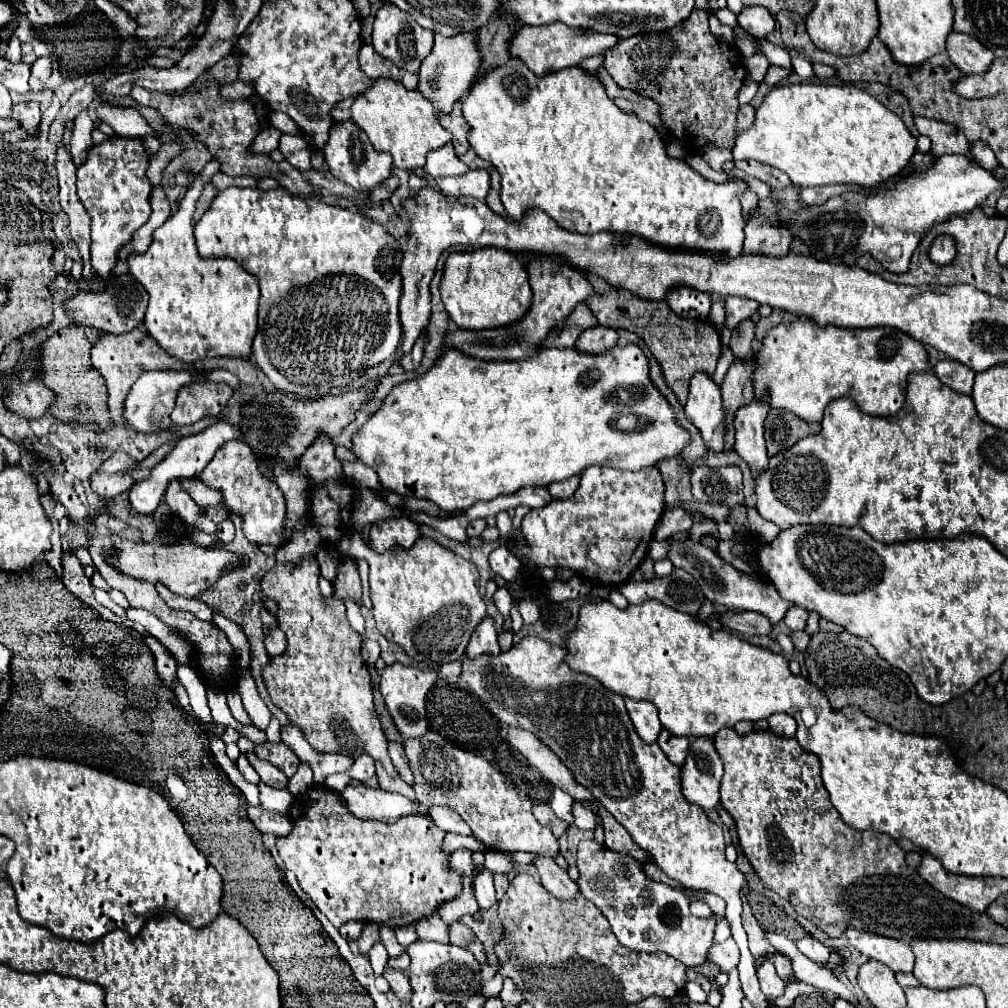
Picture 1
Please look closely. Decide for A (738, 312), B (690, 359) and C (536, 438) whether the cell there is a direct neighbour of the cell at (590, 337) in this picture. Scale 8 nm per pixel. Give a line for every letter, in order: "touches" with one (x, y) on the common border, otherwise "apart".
A: apart
B: touches (609, 326)
C: touches (594, 353)

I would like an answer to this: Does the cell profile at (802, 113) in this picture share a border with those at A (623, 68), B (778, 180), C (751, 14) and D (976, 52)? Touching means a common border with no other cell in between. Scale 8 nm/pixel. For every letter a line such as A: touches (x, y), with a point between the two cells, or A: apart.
A: touches (733, 142)
B: touches (770, 165)
C: apart
D: apart

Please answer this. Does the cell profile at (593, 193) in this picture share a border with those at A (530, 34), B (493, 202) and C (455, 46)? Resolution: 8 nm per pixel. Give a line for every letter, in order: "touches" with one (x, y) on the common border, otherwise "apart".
A: touches (544, 74)
B: touches (499, 192)
C: touches (467, 89)

